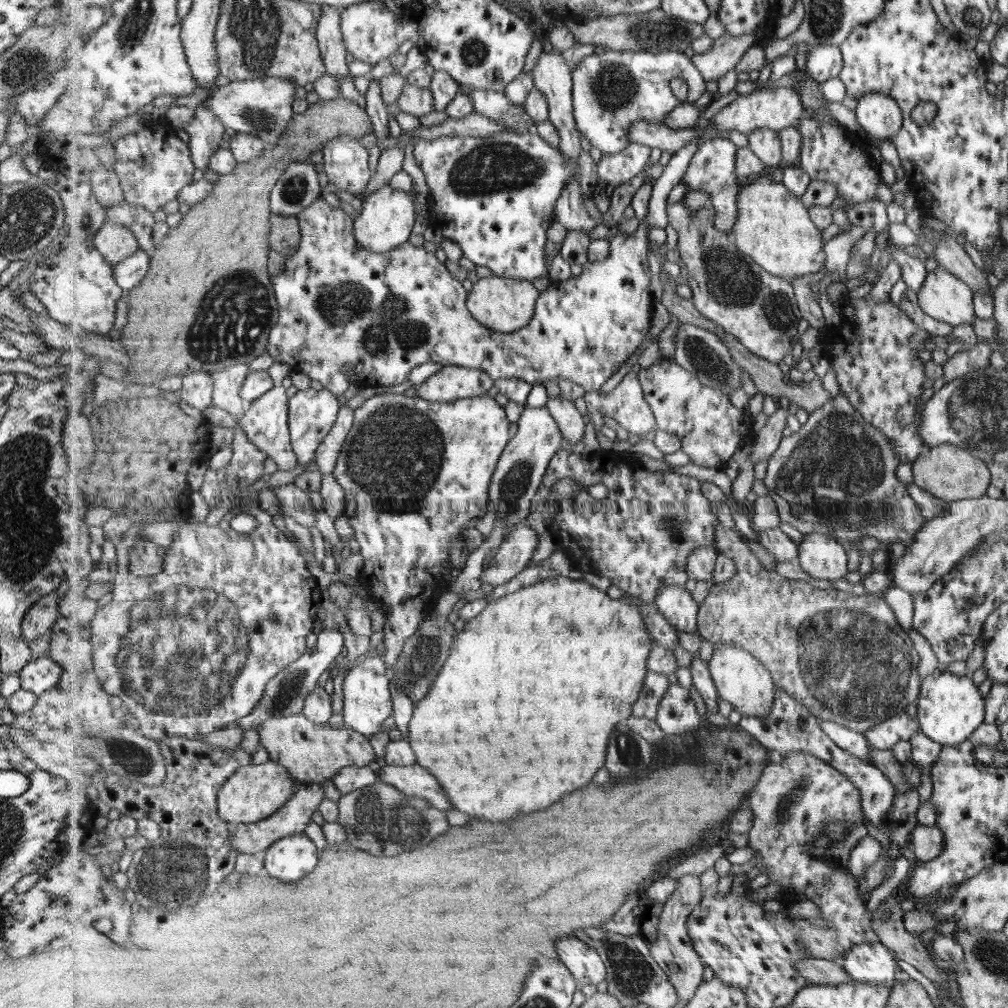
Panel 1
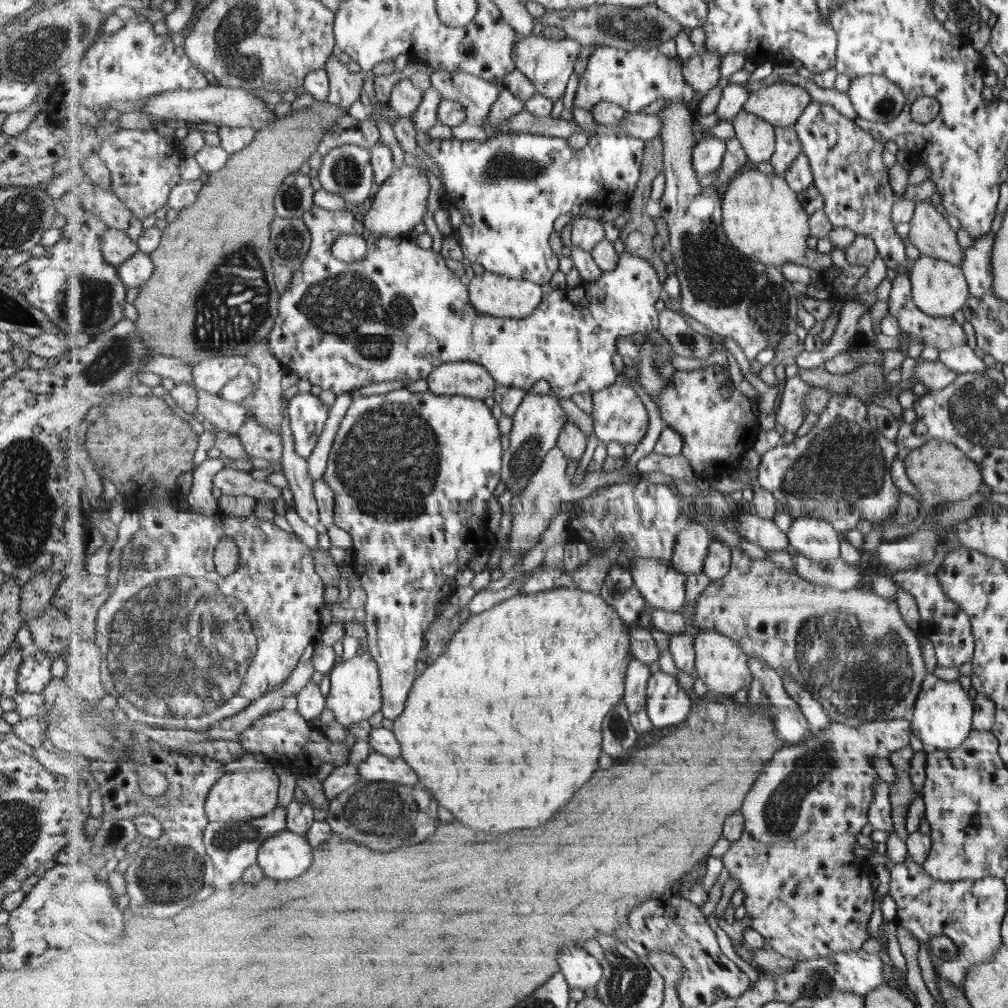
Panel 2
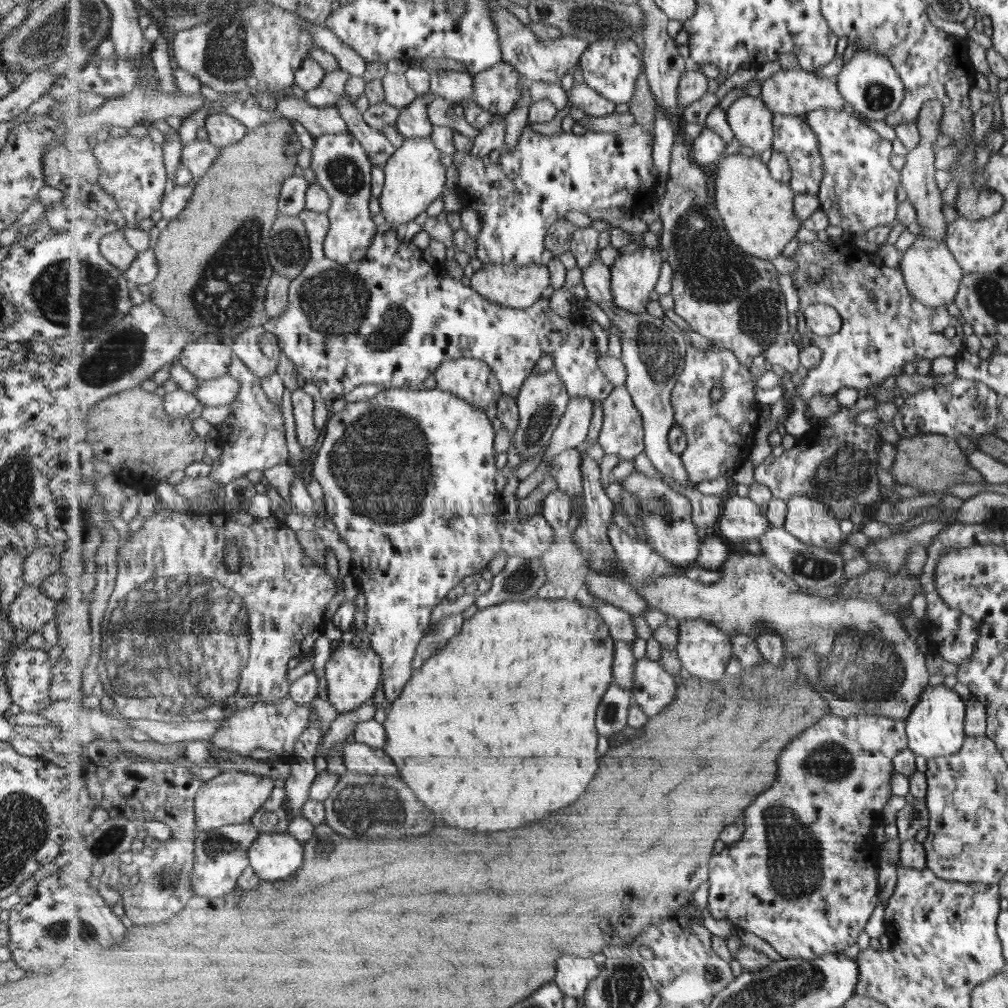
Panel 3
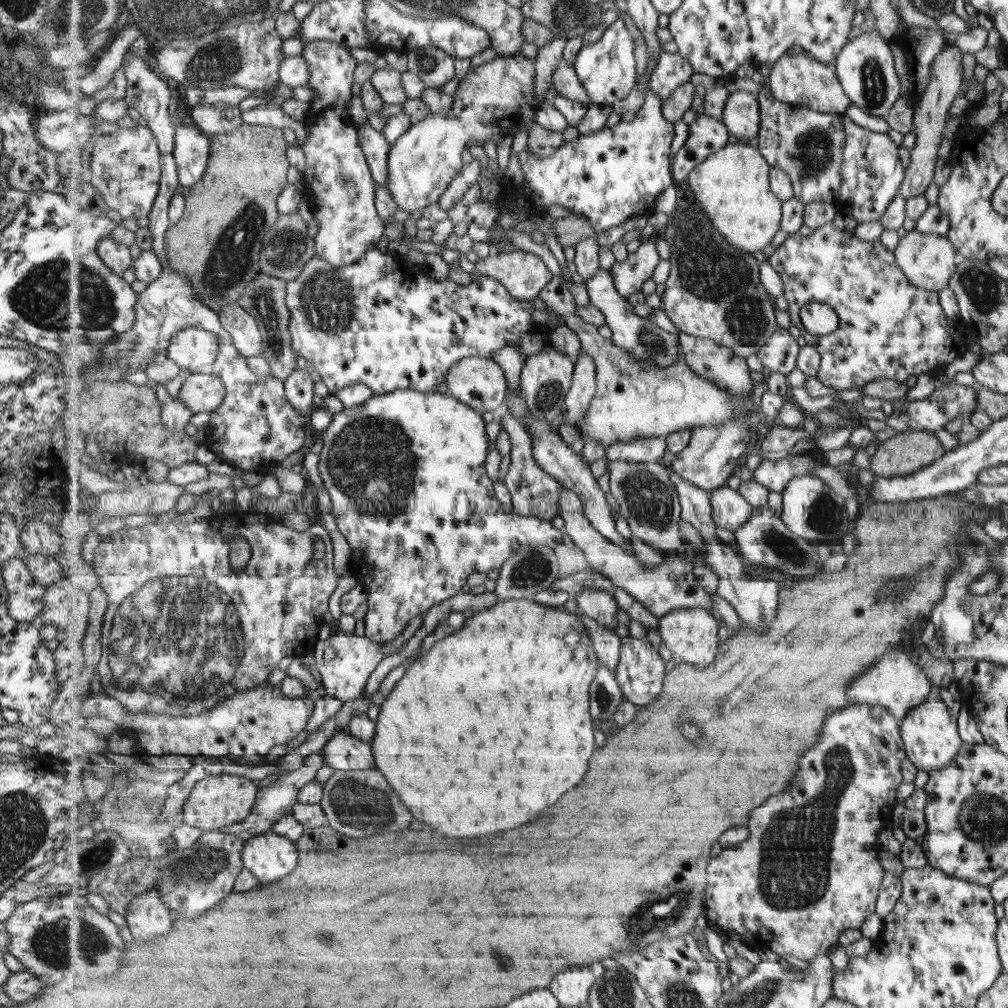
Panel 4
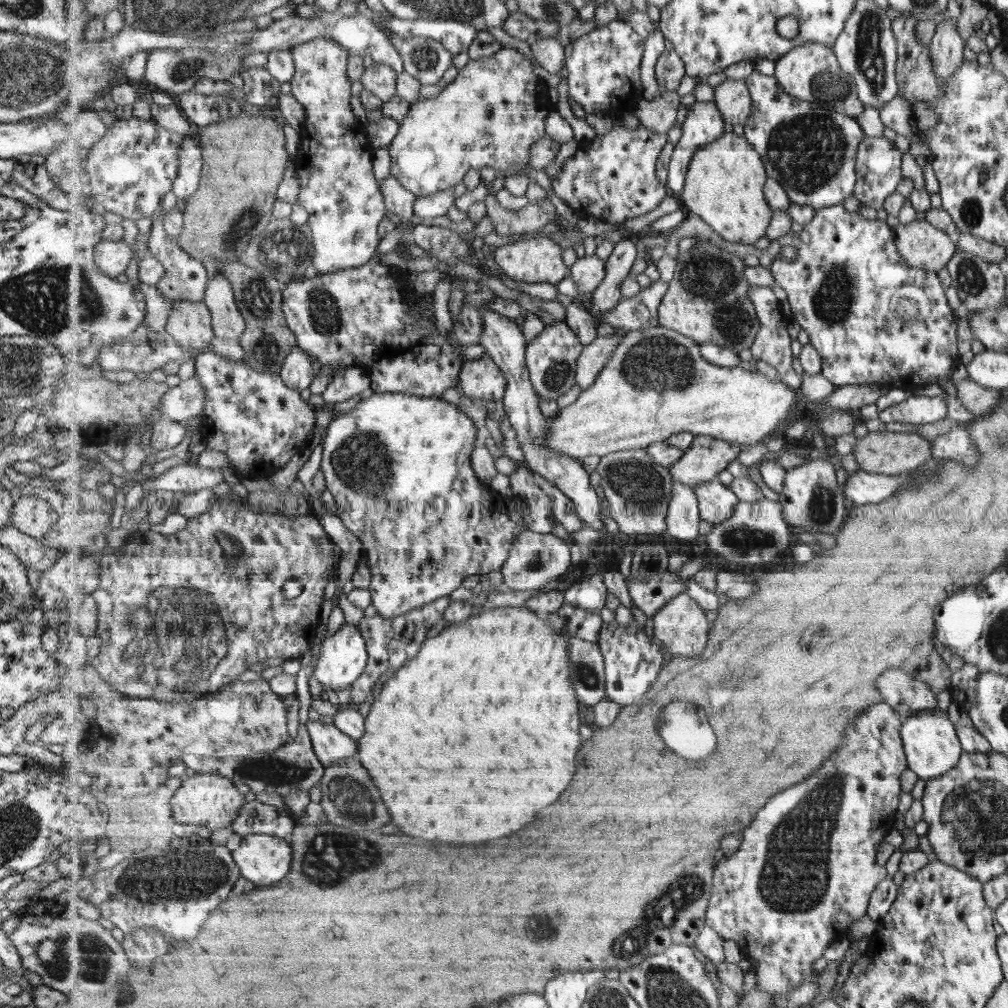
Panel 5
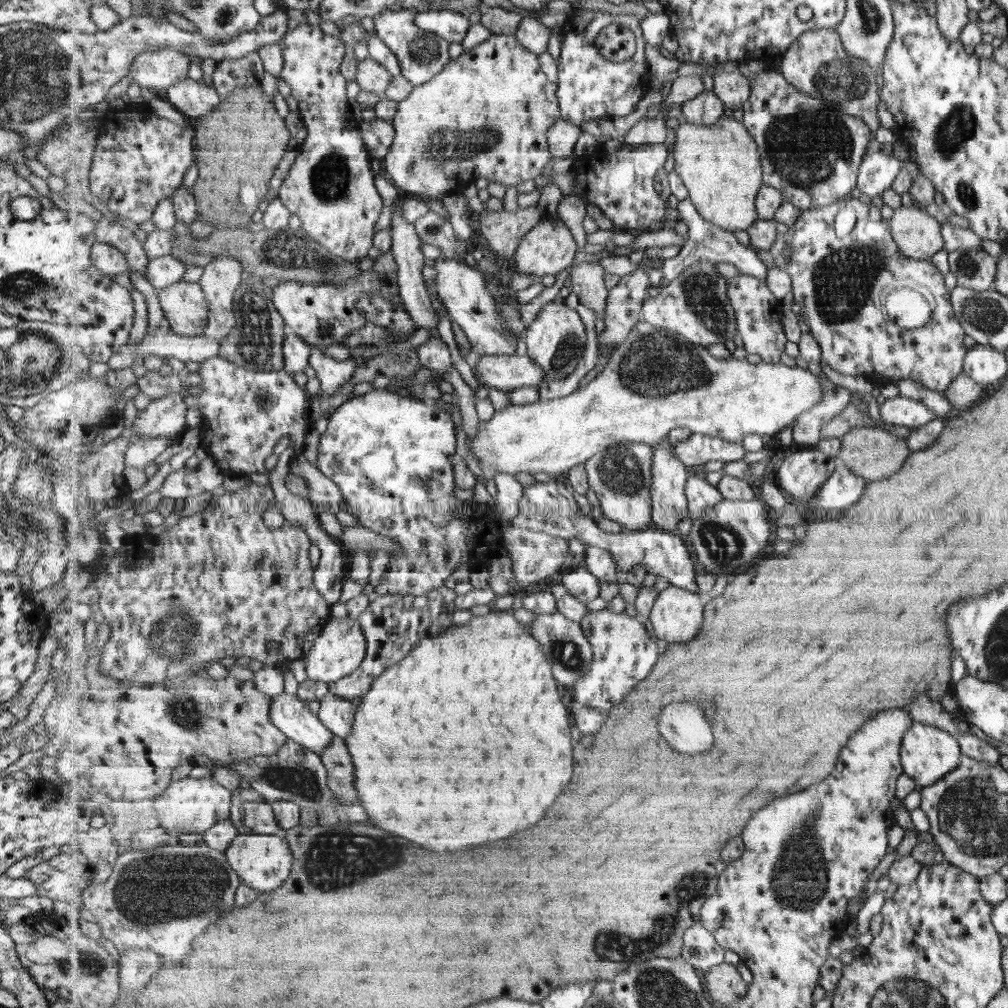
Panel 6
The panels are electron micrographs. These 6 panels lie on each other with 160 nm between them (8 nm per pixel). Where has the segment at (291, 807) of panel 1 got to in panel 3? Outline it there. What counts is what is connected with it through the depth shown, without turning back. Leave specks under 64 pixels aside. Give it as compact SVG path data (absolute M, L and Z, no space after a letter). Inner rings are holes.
M250 823L233 824L199 832L195 847L195 862L191 870L191 894L194 897L217 898L238 889L237 880L250 865L249 850L261 832Z

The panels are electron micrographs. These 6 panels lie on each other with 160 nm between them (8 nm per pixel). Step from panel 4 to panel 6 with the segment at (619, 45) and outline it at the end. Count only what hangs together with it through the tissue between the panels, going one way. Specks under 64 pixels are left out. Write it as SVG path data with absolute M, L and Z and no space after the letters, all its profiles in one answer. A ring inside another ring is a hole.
M585 12L576 18L569 17L560 30L561 47L558 68L558 100L560 101L560 112L562 119L568 120L577 126L594 118L627 116L637 111L637 105L641 103L644 95L651 90L651 75L647 62L645 61L645 38L640 21L633 14L618 14L616 17L605 12ZM613 22L627 26L635 34L635 54L626 61L612 61L603 56L596 45L599 33Z

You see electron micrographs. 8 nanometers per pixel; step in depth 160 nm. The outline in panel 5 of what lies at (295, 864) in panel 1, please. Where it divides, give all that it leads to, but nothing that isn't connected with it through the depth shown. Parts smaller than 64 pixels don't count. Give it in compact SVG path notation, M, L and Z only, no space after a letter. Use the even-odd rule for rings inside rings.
M250 834L242 837L239 847L232 854L244 878L256 887L269 887L281 882L291 873L291 860L294 858L290 839L267 834Z

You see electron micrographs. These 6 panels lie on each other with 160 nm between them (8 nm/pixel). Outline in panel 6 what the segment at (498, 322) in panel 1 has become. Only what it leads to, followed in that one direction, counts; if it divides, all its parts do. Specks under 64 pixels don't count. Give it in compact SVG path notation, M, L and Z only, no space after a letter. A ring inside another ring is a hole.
M561 219L558 221L543 220L532 228L520 242L513 260L515 273L532 274L537 278L547 276L547 274L555 276L573 264L575 254L577 254L577 242L569 226L565 226Z

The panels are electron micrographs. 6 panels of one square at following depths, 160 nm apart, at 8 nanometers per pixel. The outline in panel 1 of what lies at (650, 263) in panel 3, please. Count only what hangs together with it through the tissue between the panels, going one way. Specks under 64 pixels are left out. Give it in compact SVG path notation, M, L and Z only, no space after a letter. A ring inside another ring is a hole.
M706 127L704 129L704 135L700 139L695 139L691 144L678 150L674 155L671 156L670 161L664 167L664 173L655 182L653 189L652 199L650 200L649 212L644 218L643 222L640 222L637 231L632 236L623 236L619 233L611 238L611 252L607 257L607 260L603 261L590 261L584 265L584 273L581 276L571 276L569 279L563 282L552 283L550 286L540 293L539 301L537 301L535 317L532 322L517 330L517 332L511 332L511 334L501 334L501 332L495 332L487 326L483 326L479 320L473 318L472 313L467 308L468 294L470 291L465 290L465 286L445 266L444 262L441 262L434 252L427 252L425 248L413 246L411 242L398 246L396 249L389 250L389 252L373 252L367 251L365 248L357 250L357 242L354 233L354 221L353 216L349 216L347 212L343 212L340 208L334 208L320 196L313 204L310 204L303 212L300 212L298 216L287 217L285 215L279 215L272 213L271 224L272 229L270 232L270 247L272 250L276 250L281 254L284 254L287 258L286 269L277 276L273 276L273 284L276 288L276 297L279 305L279 317L280 320L277 322L276 327L269 336L269 344L267 352L273 358L275 363L283 363L291 367L292 372L302 373L307 375L311 380L318 381L322 384L323 388L331 391L335 395L343 395L343 392L349 390L349 384L353 385L353 380L347 376L345 367L347 365L353 365L355 367L355 373L357 373L357 379L364 385L364 382L371 380L371 384L377 384L377 387L389 387L395 386L401 382L405 382L411 370L421 366L421 364L427 364L430 362L437 363L439 365L450 366L456 365L467 368L475 368L477 370L483 370L487 372L495 382L499 379L518 379L529 382L531 385L543 385L545 382L553 380L559 382L559 378L567 379L575 382L581 386L586 393L593 391L600 391L601 386L613 376L616 372L619 372L619 368L633 356L633 352L637 350L637 347L643 342L645 334L649 334L651 326L653 326L653 314L651 314L651 308L655 299L653 298L653 290L651 290L651 266L649 266L649 246L648 232L652 228L667 228L670 224L668 215L668 203L667 198L669 194L673 192L673 188L677 184L681 184L684 180L684 176L688 171L690 162L695 156L695 153L699 150L699 147L711 140L719 137L718 130L713 127Z

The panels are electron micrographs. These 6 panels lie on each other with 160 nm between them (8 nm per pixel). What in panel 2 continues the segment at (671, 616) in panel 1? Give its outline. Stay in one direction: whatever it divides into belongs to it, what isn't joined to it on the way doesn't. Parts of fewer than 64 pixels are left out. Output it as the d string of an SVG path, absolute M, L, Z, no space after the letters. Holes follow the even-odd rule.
M637 557L632 562L630 572L635 579L635 587L651 607L683 612L687 601L688 575L663 559L643 557Z

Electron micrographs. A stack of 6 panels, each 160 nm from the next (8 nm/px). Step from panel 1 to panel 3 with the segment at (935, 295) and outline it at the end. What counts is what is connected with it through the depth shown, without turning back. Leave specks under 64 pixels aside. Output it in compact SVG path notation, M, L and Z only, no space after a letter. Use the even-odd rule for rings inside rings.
M917 236L912 245L900 255L899 265L914 299L927 308L945 308L953 304L960 286L963 269L943 241Z

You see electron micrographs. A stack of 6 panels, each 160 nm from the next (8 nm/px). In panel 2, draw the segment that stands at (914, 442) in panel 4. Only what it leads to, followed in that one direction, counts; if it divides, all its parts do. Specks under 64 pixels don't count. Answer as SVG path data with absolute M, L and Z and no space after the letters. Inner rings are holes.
M931 439L911 451L905 459L905 470L913 483L913 488L921 498L921 506L933 506L969 498L978 489L981 480L980 469L972 458L955 446L937 439Z

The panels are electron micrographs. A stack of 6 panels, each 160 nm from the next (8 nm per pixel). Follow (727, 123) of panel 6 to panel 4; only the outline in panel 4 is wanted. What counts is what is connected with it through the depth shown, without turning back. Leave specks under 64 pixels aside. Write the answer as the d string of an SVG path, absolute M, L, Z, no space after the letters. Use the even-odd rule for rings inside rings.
M727 143L725 148L709 155L688 178L688 186L700 208L733 246L748 253L769 246L781 230L784 203L772 191L772 167L759 149Z

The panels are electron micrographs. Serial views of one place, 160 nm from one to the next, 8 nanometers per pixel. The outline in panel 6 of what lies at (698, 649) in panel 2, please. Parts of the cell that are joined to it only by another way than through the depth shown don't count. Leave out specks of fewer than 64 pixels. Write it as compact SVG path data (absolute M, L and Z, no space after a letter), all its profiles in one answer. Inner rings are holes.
M669 585L662 590L650 614L650 630L667 643L686 643L703 628L705 599L689 589Z

